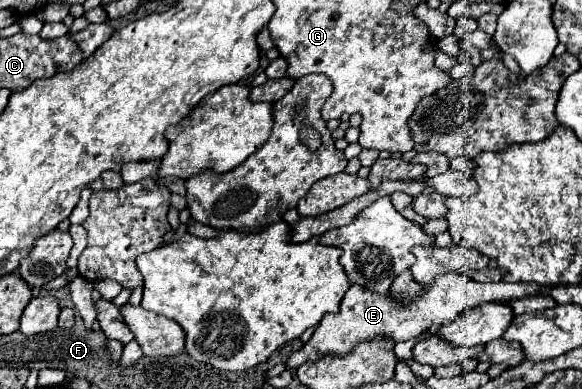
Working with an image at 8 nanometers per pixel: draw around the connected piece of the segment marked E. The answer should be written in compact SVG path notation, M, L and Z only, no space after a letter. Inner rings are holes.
M461 273L439 275L431 287L423 287L421 299L415 303L409 303L409 305L395 305L389 295L375 295L375 293L365 291L361 287L349 287L349 291L345 293L345 297L341 301L339 313L325 315L321 319L321 323L317 325L313 337L299 351L291 353L291 357L287 359L285 365L299 367L301 363L317 361L325 355L345 357L355 349L357 343L367 341L367 339L377 339L377 337L387 337L393 343L407 341L427 329L431 329L435 333L443 323L451 323L459 313L463 313L465 309L477 307L479 303L487 303L487 301L507 303L513 299L523 299L523 297L531 297L537 293L539 293L539 289L533 283L505 283L505 281L477 283Z

